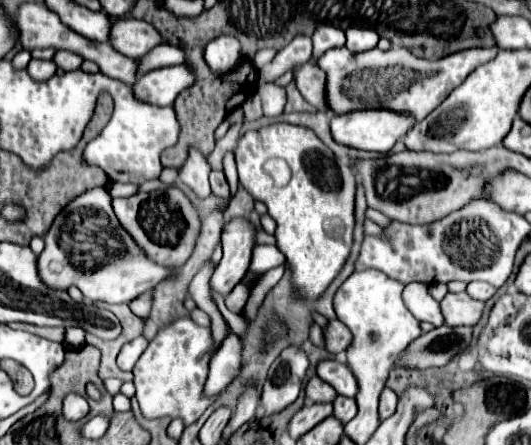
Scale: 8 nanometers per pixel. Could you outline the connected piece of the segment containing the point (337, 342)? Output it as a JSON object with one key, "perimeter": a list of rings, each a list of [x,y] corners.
{"perimeter":[[[339,319],[329,321],[329,327],[325,331],[325,349],[329,353],[337,355],[337,353],[347,351],[347,347],[351,345],[351,341],[353,341],[351,331]]]}

